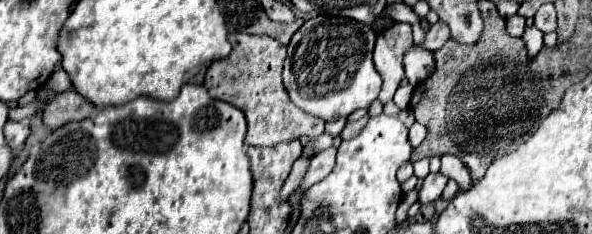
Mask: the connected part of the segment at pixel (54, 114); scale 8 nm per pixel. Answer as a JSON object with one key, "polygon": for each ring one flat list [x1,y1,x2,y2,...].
{"polygon":[[65,91,65,93,59,93,53,101,45,103,43,123,49,129,59,129,59,125,65,125,71,121,83,121,93,113,95,113,95,107,91,101,87,101,83,95,75,91]]}

